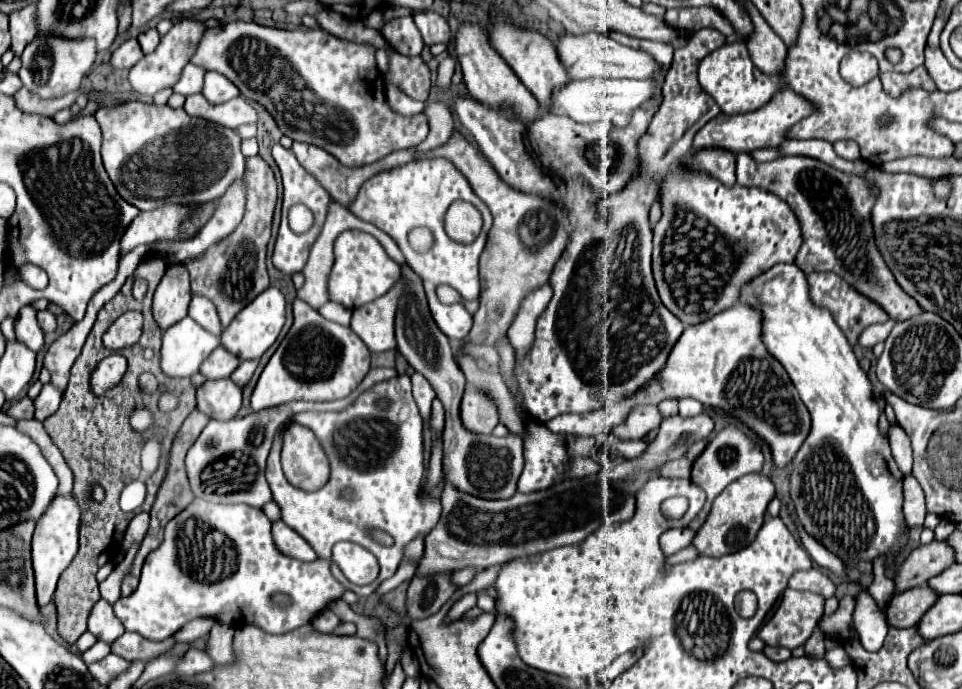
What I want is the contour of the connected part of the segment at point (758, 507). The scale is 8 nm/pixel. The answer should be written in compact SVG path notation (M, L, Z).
M746 474L744 478L738 478L716 498L712 504L712 510L704 522L704 526L696 532L692 544L696 546L700 556L724 556L738 552L746 548L758 534L762 522L764 522L764 512L768 502L774 498L774 484L770 478L762 474Z

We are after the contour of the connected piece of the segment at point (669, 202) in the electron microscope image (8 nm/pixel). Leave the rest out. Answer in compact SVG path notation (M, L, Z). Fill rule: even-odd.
M676 162L666 178L658 186L658 200L662 206L662 218L654 226L654 254L652 270L660 290L660 298L672 314L676 314L686 326L700 324L714 314L730 308L738 302L740 286L752 276L756 278L764 270L780 262L794 262L800 248L800 224L790 206L776 194L762 188L724 186L702 170L688 170L682 162Z

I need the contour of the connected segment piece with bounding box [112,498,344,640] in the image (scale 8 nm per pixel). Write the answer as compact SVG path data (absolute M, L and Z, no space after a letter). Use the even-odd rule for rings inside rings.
M196 498L186 510L166 524L162 544L144 560L138 588L130 596L120 596L112 608L128 632L138 632L148 640L164 640L176 634L186 622L202 616L216 618L218 622L234 628L256 624L270 634L284 634L302 626L302 622L310 620L324 606L338 600L342 592L344 586L340 586L340 582L332 576L330 562L320 558L314 562L300 562L284 556L274 546L270 536L270 520L260 508L244 504L210 504ZM274 592L292 596L292 604L284 608L270 604L270 596Z

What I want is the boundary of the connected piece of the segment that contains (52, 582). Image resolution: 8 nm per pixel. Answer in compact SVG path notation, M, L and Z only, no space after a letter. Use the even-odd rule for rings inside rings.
M72 494L56 496L36 524L34 538L32 538L32 564L34 564L34 576L36 576L36 602L40 608L52 600L60 574L70 566L72 558L78 552L80 514L82 514L80 506L72 498Z

